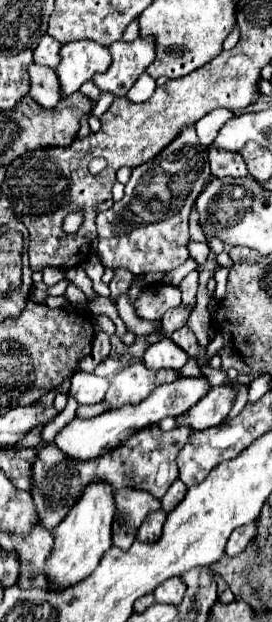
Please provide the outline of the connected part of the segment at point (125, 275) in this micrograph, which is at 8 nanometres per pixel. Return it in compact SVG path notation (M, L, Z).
M122 268L114 270L114 277L109 283L111 298L113 299L114 302L117 296L129 290L133 278L134 275L128 270Z

